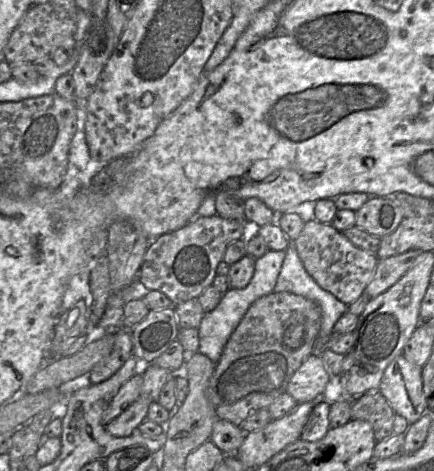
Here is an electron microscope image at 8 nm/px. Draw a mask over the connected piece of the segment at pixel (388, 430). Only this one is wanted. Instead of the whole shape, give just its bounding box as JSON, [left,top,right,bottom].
[351,392,395,442]

